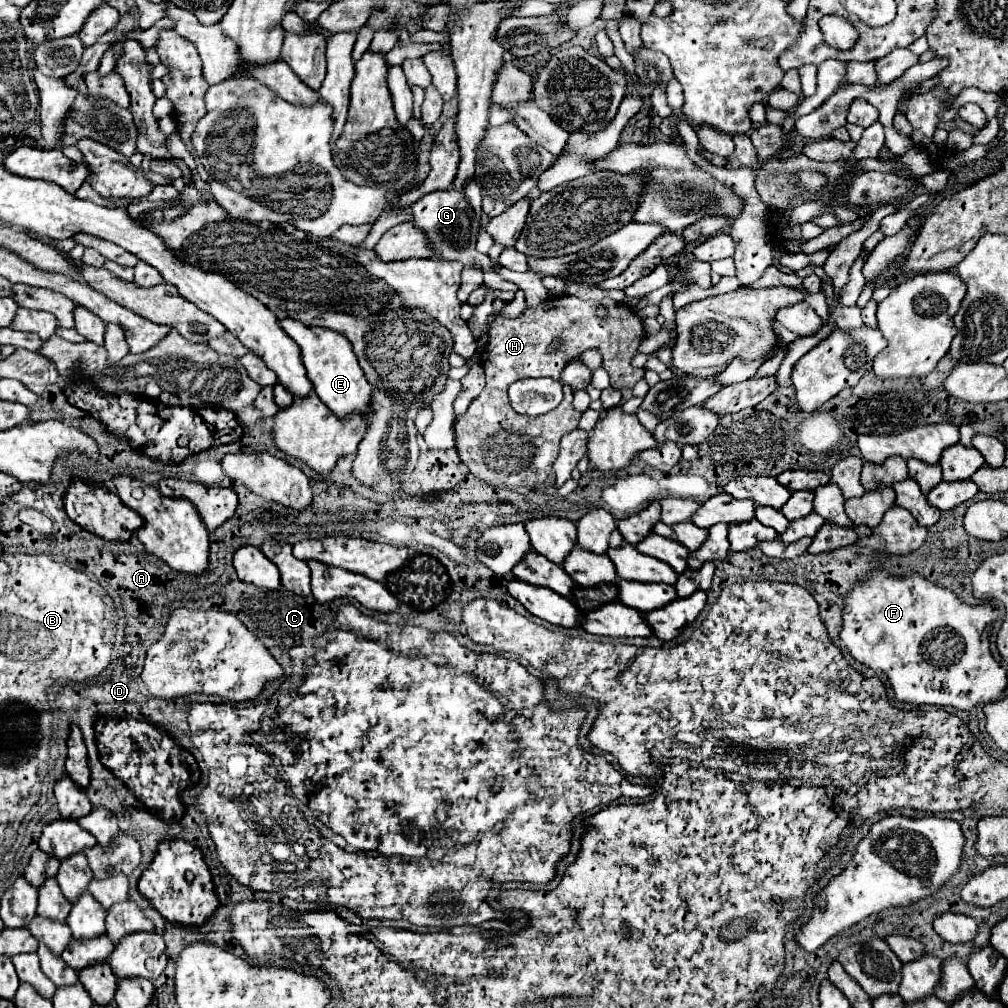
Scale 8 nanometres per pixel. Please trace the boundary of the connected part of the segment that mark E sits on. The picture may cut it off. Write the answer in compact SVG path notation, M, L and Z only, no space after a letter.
M280 317L280 327L284 329L284 333L288 333L288 337L292 337L298 343L302 351L302 363L308 371L308 379L314 385L314 391L318 393L322 403L334 415L346 417L352 411L366 413L370 409L372 387L358 365L358 359L352 351L350 341L342 333L334 329L324 329L324 327L308 327L290 317Z

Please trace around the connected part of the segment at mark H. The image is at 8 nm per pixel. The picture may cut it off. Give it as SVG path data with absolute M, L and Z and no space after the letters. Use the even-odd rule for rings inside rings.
M568 295L554 297L550 301L544 301L538 307L526 307L520 317L514 317L514 319L498 317L492 323L488 335L490 335L490 341L488 341L488 345L484 347L484 351L480 355L480 363L486 371L486 387L484 387L482 395L478 395L470 403L468 411L456 419L456 451L458 451L460 459L464 459L464 453L534 453L536 455L536 449L550 449L550 439L560 439L560 435L570 433L572 429L578 427L578 421L580 421L582 413L572 407L574 391L567 385L563 386L563 400L554 411L550 411L542 417L528 417L528 415L516 413L510 407L506 391L508 391L510 383L514 383L518 379L552 377L552 379L558 381L564 365L568 361L572 361L574 357L578 357L582 351L592 349L592 347L600 349L600 353L602 353L602 366L609 373L611 387L616 387L616 389L630 387L632 389L634 383L644 377L644 369L636 369L636 367L630 365L630 359L638 353L636 349L638 349L638 345L644 337L642 321L630 311L630 307L618 305L608 297L604 301L580 301L578 297L568 297ZM600 305L604 305L606 311L608 311L606 319L598 317L598 307ZM556 339L560 341L560 347L556 351L548 351L550 343L556 341Z

